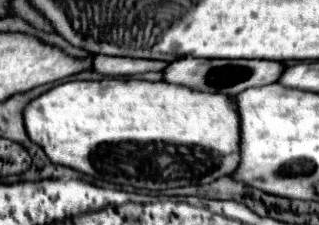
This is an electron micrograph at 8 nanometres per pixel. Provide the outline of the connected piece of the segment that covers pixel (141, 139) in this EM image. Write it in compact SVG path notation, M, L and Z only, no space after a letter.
M104 78L100 82L86 82L86 80L64 82L60 86L50 88L48 92L40 94L38 98L34 98L26 104L26 108L24 108L24 128L26 128L28 138L46 152L46 156L50 158L52 164L74 168L74 170L78 170L82 174L88 174L92 178L98 178L106 184L134 186L134 188L146 188L146 190L156 190L156 192L164 192L168 188L178 188L178 186L190 186L190 184L210 184L216 178L228 176L236 168L236 162L240 160L238 112L236 112L236 106L232 106L232 98L224 96L224 94L202 94L202 92L190 90L186 86L176 86L176 84L168 84L168 82L118 80L118 78Z

